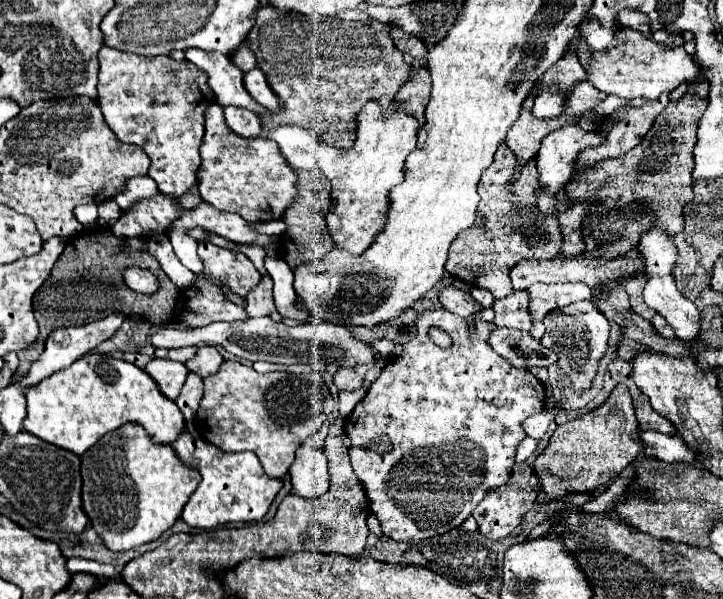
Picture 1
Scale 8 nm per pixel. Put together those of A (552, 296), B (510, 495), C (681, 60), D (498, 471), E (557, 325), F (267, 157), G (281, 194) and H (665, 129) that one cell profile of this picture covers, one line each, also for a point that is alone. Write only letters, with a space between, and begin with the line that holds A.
A
B
C
D
E
F G
H

